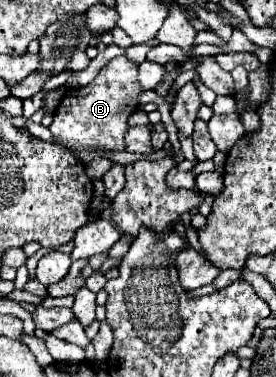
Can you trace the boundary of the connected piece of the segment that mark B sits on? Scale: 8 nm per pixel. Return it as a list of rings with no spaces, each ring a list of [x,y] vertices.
[[[126,55],[114,57],[90,85],[78,89],[78,93],[66,94],[54,112],[50,131],[70,149],[104,147],[106,151],[124,151],[128,117],[138,109],[140,93],[144,93],[144,89],[138,81],[138,63],[130,61]]]

